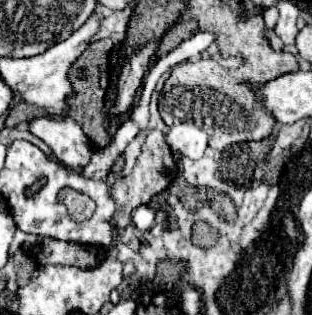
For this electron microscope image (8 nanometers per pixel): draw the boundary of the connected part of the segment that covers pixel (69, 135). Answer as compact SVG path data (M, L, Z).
M70 115L58 119L38 117L30 123L30 131L52 149L64 167L82 169L94 153L90 139Z

